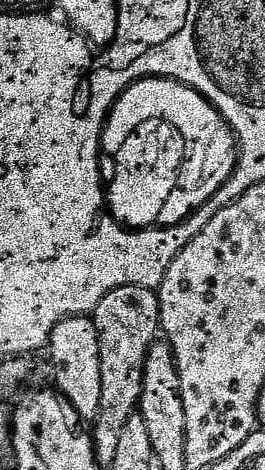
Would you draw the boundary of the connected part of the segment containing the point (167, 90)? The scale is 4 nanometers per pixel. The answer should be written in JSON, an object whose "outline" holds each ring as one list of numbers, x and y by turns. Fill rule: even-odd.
{"outline":[[160,77,135,81,114,102,106,128,102,130,102,148,107,154,119,153,126,157,126,161,119,163,118,169,127,173,127,177,119,179,118,193,109,194,108,208,119,222,134,231,182,224,234,176,240,160,234,131,221,113,190,86]]}

